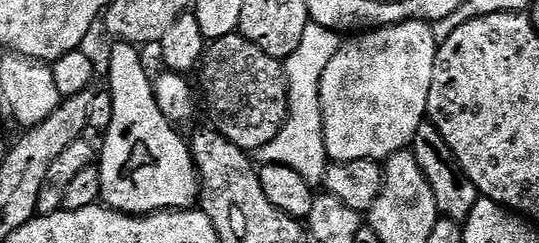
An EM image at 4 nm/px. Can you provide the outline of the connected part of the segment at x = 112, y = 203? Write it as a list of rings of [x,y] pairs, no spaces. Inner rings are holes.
[[[156,113],[154,117],[155,126],[119,126],[120,124],[113,124],[102,135],[103,155],[100,153],[97,158],[99,175],[101,176],[101,192],[99,197],[112,210],[120,210],[122,214],[156,214],[159,210],[181,210],[190,207],[199,197],[199,174],[195,170],[194,162],[191,159],[191,147],[188,139],[186,137],[183,139],[175,131],[178,129],[163,114]]]

